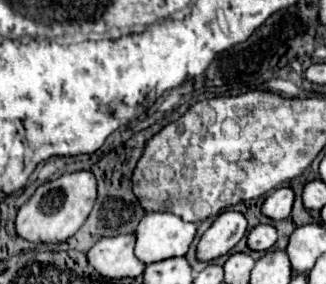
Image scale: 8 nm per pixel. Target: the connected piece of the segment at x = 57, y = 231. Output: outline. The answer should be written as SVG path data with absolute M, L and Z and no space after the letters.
M80 170L72 174L62 174L56 180L44 182L36 188L32 198L20 206L16 216L16 234L28 242L64 242L74 236L76 230L88 218L96 202L96 178L90 170Z

